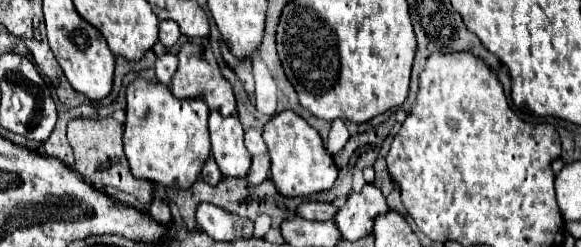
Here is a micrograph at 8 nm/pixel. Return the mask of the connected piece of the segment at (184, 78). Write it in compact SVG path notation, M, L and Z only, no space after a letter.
M187 42L187 44L181 46L177 56L179 56L179 68L173 74L173 80L171 80L171 86L169 86L171 92L177 98L201 98L209 106L209 110L219 110L223 116L233 116L237 112L235 94L233 94L231 84L223 78L211 48Z

